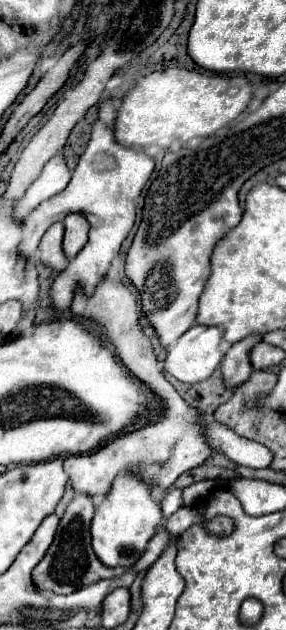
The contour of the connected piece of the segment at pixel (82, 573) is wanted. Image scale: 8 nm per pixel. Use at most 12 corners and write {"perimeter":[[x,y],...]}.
{"perimeter":[[76,496],[32,580],[72,594],[126,568],[100,564],[90,544],[94,500]]}

